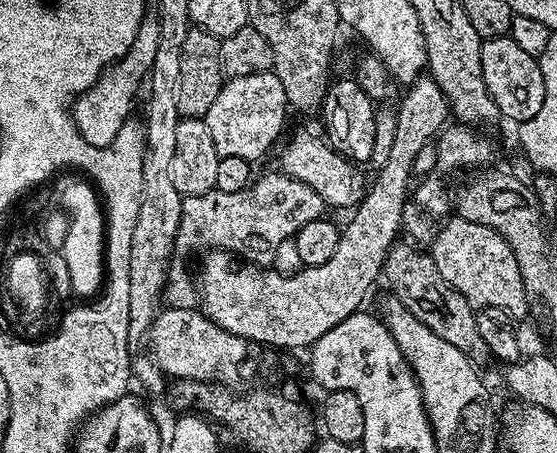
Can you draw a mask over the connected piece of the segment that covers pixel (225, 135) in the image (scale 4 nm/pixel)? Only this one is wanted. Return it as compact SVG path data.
M274 71L254 72L230 77L217 94L213 106L209 106L209 114L205 119L209 134L213 134L213 146L217 146L219 157L245 158L258 162L282 134L287 112L289 105L281 78L277 78Z

